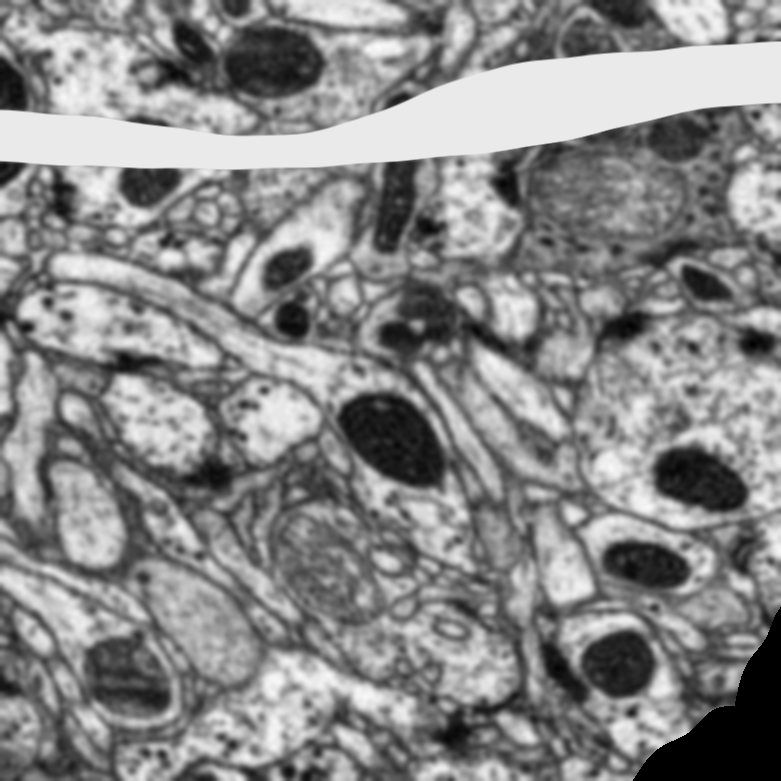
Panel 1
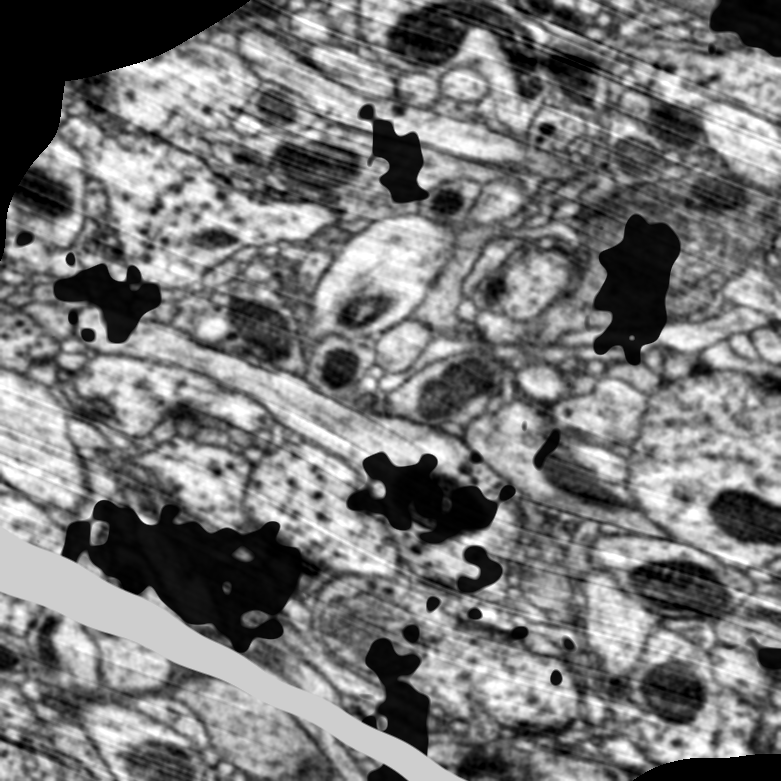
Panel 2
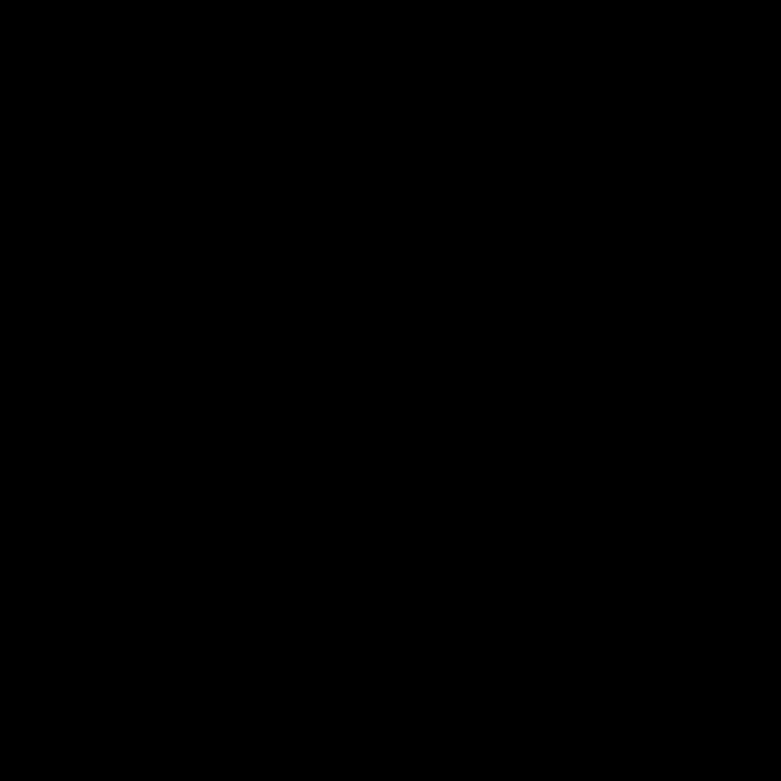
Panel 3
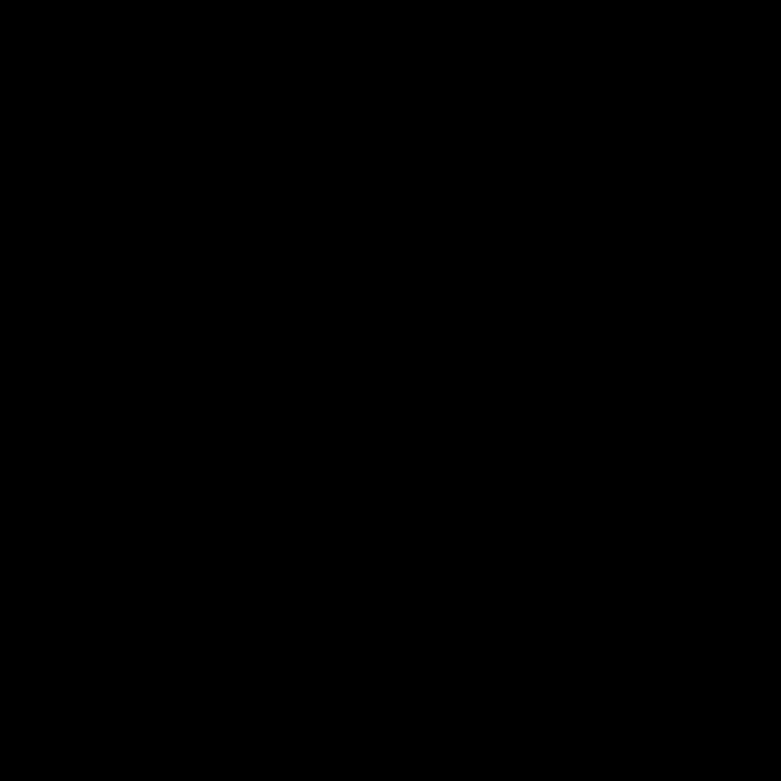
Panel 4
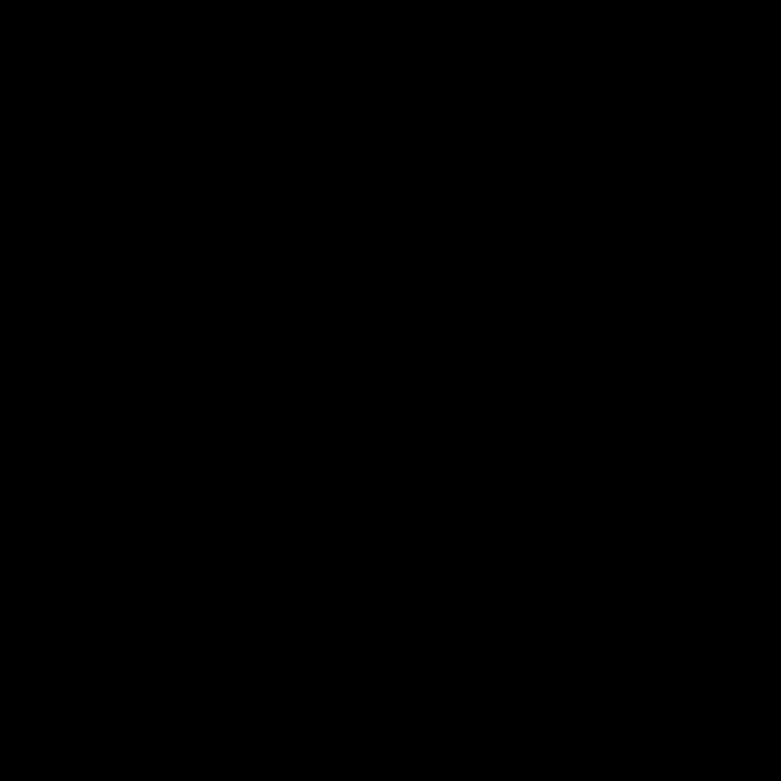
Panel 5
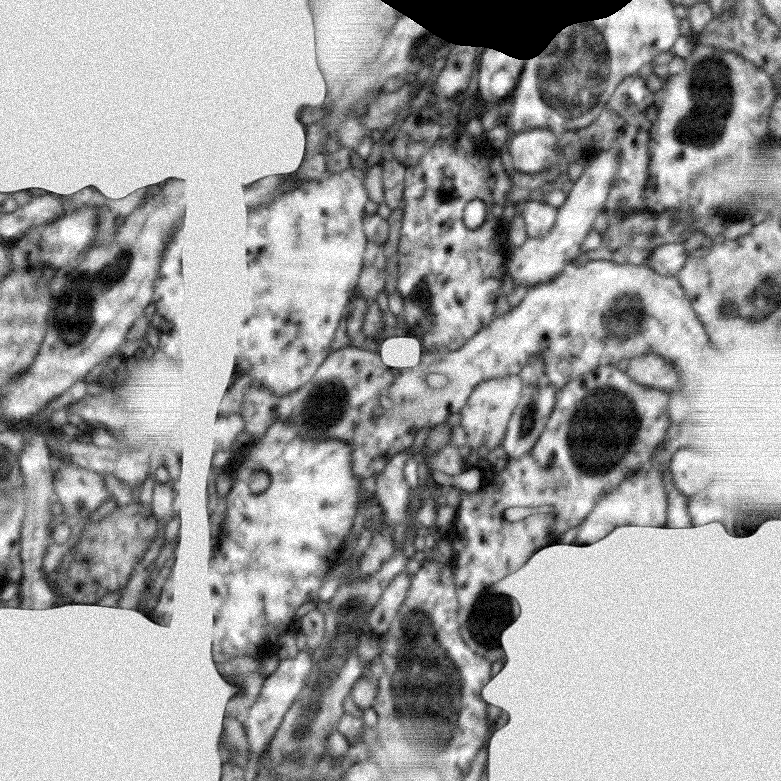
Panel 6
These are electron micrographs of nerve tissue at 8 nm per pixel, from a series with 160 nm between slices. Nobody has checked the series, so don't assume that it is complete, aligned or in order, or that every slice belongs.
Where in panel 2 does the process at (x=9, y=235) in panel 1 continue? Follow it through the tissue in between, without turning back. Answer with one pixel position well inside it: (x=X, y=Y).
(x=59, y=322)

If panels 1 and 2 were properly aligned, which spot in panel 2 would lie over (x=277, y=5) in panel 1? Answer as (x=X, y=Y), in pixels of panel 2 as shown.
(x=320, y=102)

